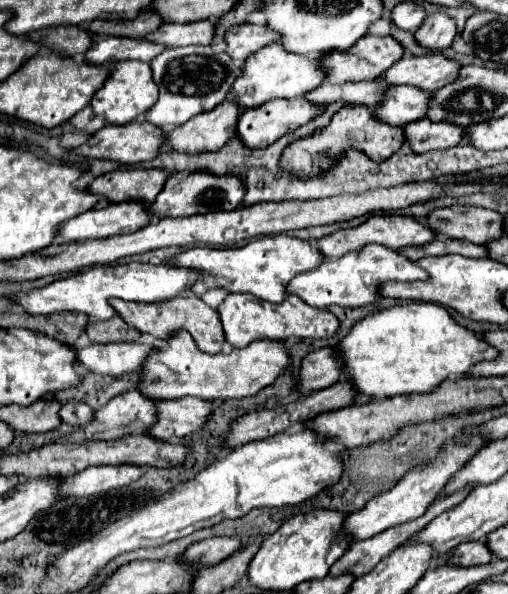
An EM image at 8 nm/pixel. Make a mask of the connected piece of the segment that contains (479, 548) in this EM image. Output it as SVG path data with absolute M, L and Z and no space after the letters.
M480 540L474 542L464 542L460 546L456 546L454 556L452 556L452 564L456 566L478 566L478 564L488 564L492 562L492 552L488 550L488 546Z

